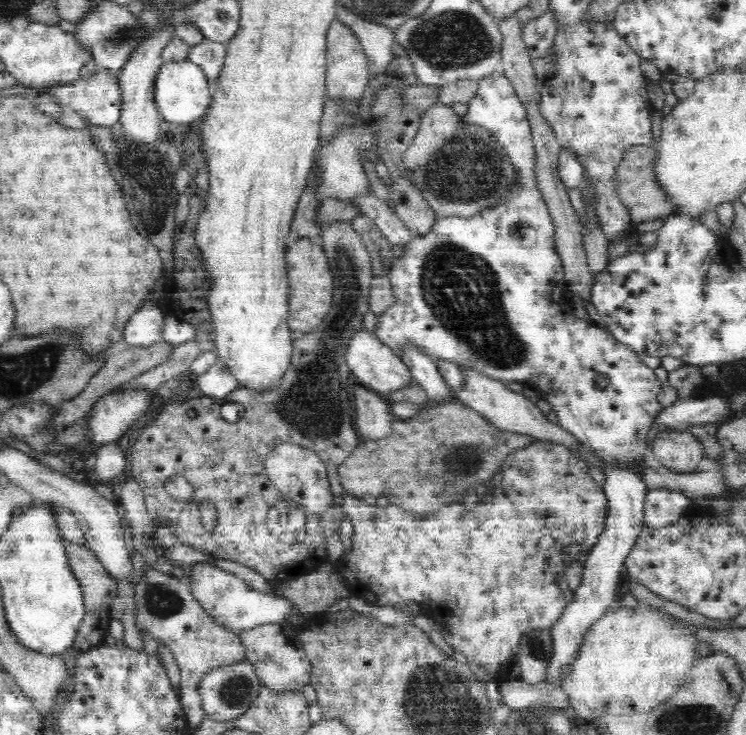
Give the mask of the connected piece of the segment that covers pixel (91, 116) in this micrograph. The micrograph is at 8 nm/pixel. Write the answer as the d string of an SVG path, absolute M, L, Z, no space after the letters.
M96 70L93 74L80 78L74 82L63 85L52 85L51 87L40 88L38 95L48 94L58 106L65 110L74 110L85 120L89 120L96 126L112 126L119 121L122 113L122 88L118 80L110 78L110 71Z

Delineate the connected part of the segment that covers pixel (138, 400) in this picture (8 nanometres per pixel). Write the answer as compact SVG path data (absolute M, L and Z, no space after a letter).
M108 394L97 399L90 416L92 428L92 444L112 444L118 440L128 426L144 414L144 410L152 403L152 394Z

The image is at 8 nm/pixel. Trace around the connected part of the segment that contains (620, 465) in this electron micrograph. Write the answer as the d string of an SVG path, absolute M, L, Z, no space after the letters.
M494 72L490 74L488 78L478 82L478 88L475 95L468 102L467 114L462 116L462 121L466 121L469 125L476 125L486 128L486 131L494 137L494 141L500 144L501 148L504 148L504 154L508 155L508 160L514 169L514 184L512 188L508 190L507 196L496 206L486 208L482 212L478 212L476 216L468 216L468 218L462 218L461 216L446 216L437 217L435 223L432 225L432 230L426 234L416 235L412 237L410 242L404 246L402 256L396 258L392 263L389 270L389 281L391 282L393 293L395 296L395 303L391 306L390 310L383 312L379 315L379 321L375 328L375 335L386 345L390 346L395 354L402 357L402 348L404 344L415 344L419 346L433 361L447 360L452 364L460 366L471 366L472 370L483 371L483 374L490 375L491 378L501 380L504 383L519 382L526 386L530 386L540 394L540 399L546 400L550 407L552 407L553 420L568 433L571 433L573 437L585 448L588 449L588 453L596 453L597 458L601 459L601 468L604 470L605 485L604 492L607 494L607 521L605 522L606 528L604 532L600 534L598 543L589 550L585 564L583 564L583 579L580 586L575 590L572 596L568 600L568 604L564 609L564 612L559 616L559 619L551 626L552 637L552 658L548 662L547 680L548 684L553 684L559 687L564 680L564 675L572 669L569 668L569 664L576 658L579 651L580 643L583 641L584 633L596 622L599 618L602 618L604 614L608 612L613 605L615 605L616 592L618 586L623 582L622 567L625 565L625 560L628 558L632 547L638 541L642 530L646 527L643 521L644 516L644 503L647 493L647 483L643 481L642 468L645 463L646 452L650 449L647 445L648 442L648 430L651 430L652 424L655 422L656 416L664 408L658 402L658 394L662 390L662 382L655 374L654 369L650 369L644 364L642 358L636 354L631 348L628 348L625 344L620 344L608 330L603 329L598 324L593 322L587 322L579 320L574 315L573 307L570 301L570 290L567 288L567 282L565 281L564 267L560 260L558 250L556 250L555 243L555 230L550 218L550 213L546 202L544 201L543 194L539 191L537 182L535 181L535 166L536 166L536 151L533 143L533 136L531 135L531 123L528 122L527 110L524 108L523 102L519 99L519 95L516 94L515 87L512 86L510 79L502 72Z

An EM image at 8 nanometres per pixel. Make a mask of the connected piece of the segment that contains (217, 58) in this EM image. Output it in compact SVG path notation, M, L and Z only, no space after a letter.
M205 38L194 46L190 45L187 60L200 66L210 83L211 94L216 94L216 79L222 71L227 45Z

